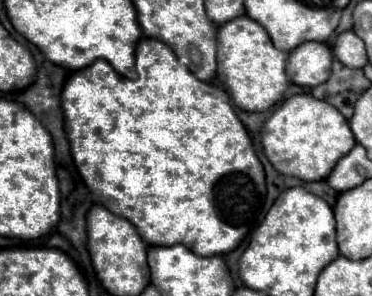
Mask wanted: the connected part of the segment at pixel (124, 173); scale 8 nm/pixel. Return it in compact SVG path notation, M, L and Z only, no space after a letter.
M150 37L140 39L138 49L136 49L136 73L138 73L138 79L134 79L134 81L126 79L126 77L114 73L114 69L110 69L110 65L100 59L94 65L72 73L70 79L66 81L66 85L62 89L62 109L64 109L66 133L68 133L68 139L70 139L70 147L72 147L72 155L74 155L74 163L78 167L79 175L82 175L82 179L86 181L86 185L92 191L96 203L104 205L106 209L110 209L112 213L116 213L120 217L126 217L138 229L140 237L148 245L176 245L176 243L182 243L200 257L224 255L224 253L234 251L242 243L242 239L254 227L258 227L258 223L262 221L262 205L264 205L264 199L266 199L266 179L264 179L264 167L258 161L256 153L254 153L248 131L242 125L242 121L236 117L236 113L230 105L230 97L226 95L224 89L196 79L190 73L190 69L186 69L186 65L182 65L178 61L174 51L158 39L150 39Z

